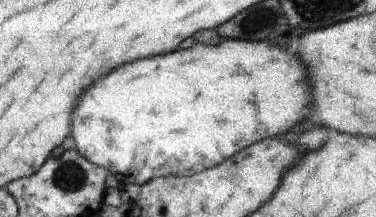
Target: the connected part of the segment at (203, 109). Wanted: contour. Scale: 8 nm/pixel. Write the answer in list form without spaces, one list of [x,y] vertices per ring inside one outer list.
[[[226,39],[214,47],[194,43],[194,47],[190,47],[188,51],[182,49],[182,51],[166,53],[162,57],[150,57],[150,59],[126,63],[126,65],[110,71],[108,75],[100,77],[98,81],[94,81],[88,89],[84,89],[84,93],[76,101],[76,109],[72,111],[72,131],[69,136],[74,139],[75,149],[82,157],[86,157],[88,161],[98,167],[107,169],[111,177],[117,176],[124,183],[135,183],[141,186],[151,179],[159,177],[190,176],[210,169],[215,165],[220,165],[228,157],[236,155],[240,149],[246,149],[266,137],[272,139],[276,135],[286,133],[290,127],[294,127],[302,119],[302,109],[310,103],[310,93],[312,93],[312,85],[306,79],[302,61],[286,49],[280,49],[270,43],[248,43],[248,41],[236,41],[236,39]]]

